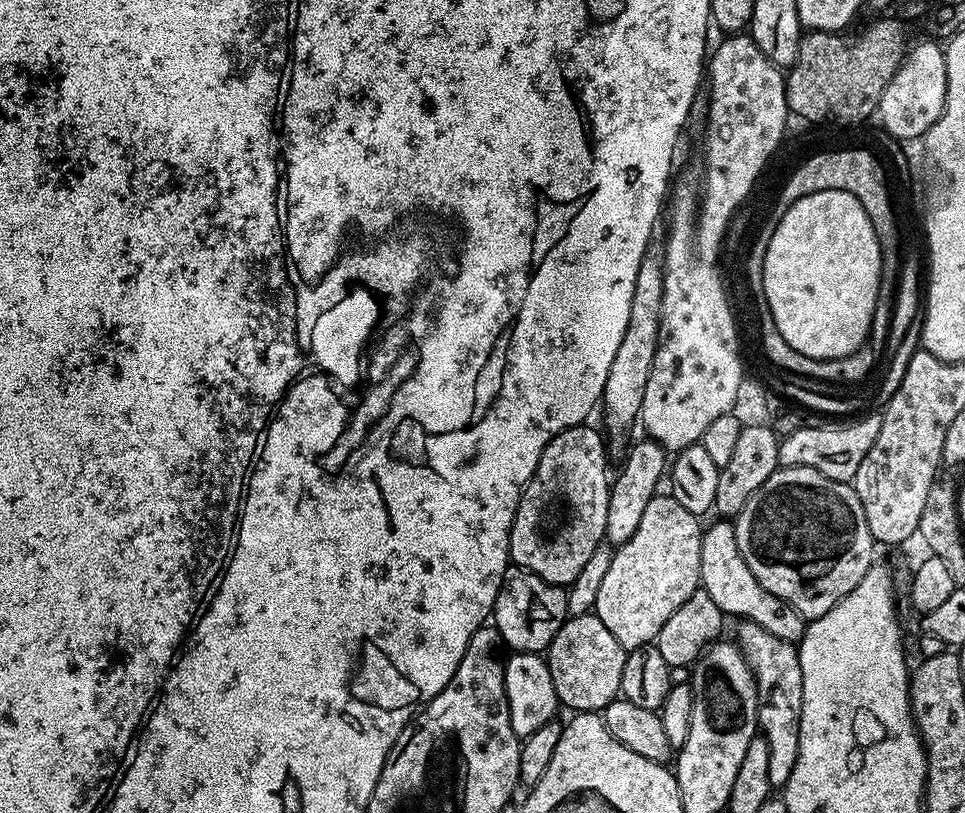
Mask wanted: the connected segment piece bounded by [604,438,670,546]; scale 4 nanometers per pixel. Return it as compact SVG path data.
M641 438L635 444L636 441L625 451L622 457L624 465L621 466L620 473L617 476L615 473L610 480L604 539L613 546L626 543L634 534L634 530L638 530L638 522L642 522L642 514L646 506L661 491L660 479L663 476L665 479L666 469L670 464L669 453L665 452L664 447L657 440Z

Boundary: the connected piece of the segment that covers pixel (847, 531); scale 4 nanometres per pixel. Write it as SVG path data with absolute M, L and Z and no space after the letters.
M783 466L777 468L776 472L766 478L766 482L757 488L742 510L737 513L734 517L734 523L738 538L738 550L742 554L746 566L750 566L754 578L758 578L758 582L762 582L762 586L766 590L770 590L770 594L774 594L778 598L782 598L782 602L794 606L794 610L798 610L798 614L802 614L805 621L808 622L817 620L819 616L826 614L826 610L833 608L839 600L846 598L846 594L850 594L850 590L854 590L854 586L858 586L858 582L862 582L862 574L866 574L866 570L874 563L874 557L872 557L874 541L870 534L870 526L866 526L866 514L862 510L862 502L858 498L855 487L851 483L843 484L837 480L826 478L826 474L818 474L818 470Z

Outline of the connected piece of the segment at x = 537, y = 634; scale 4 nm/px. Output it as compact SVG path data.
M513 567L504 573L504 581L498 590L494 609L494 627L500 632L500 639L509 644L512 652L547 653L554 634L569 617L567 591L559 584L551 584L538 574Z

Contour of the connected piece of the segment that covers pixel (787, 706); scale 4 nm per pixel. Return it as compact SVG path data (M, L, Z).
M749 620L737 623L734 643L746 658L750 670L756 679L756 697L758 698L758 710L756 722L759 735L766 738L766 746L770 748L770 782L773 789L783 789L784 784L790 778L794 770L794 762L798 762L798 738L800 737L800 715L802 714L802 666L800 665L800 653L797 645L790 642L782 642L774 634L762 630Z

